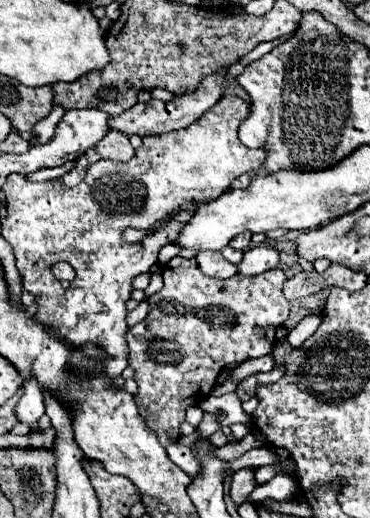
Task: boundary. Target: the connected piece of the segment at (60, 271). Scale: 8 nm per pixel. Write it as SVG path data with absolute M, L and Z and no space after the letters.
M57 262L57 264L53 266L53 276L55 276L59 282L63 282L63 280L71 282L71 280L75 278L75 270L73 270L73 266L69 266L67 262Z

